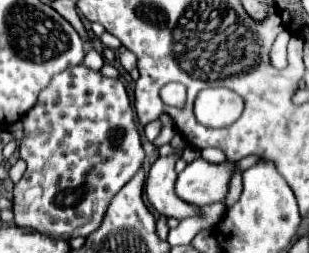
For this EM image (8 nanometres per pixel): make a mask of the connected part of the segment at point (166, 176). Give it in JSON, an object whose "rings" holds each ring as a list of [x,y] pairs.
{"rings":[[[159,157],[145,181],[145,193],[149,203],[165,217],[175,217],[175,219],[185,219],[199,215],[199,207],[191,205],[183,199],[177,197],[175,193],[175,157]]]}

